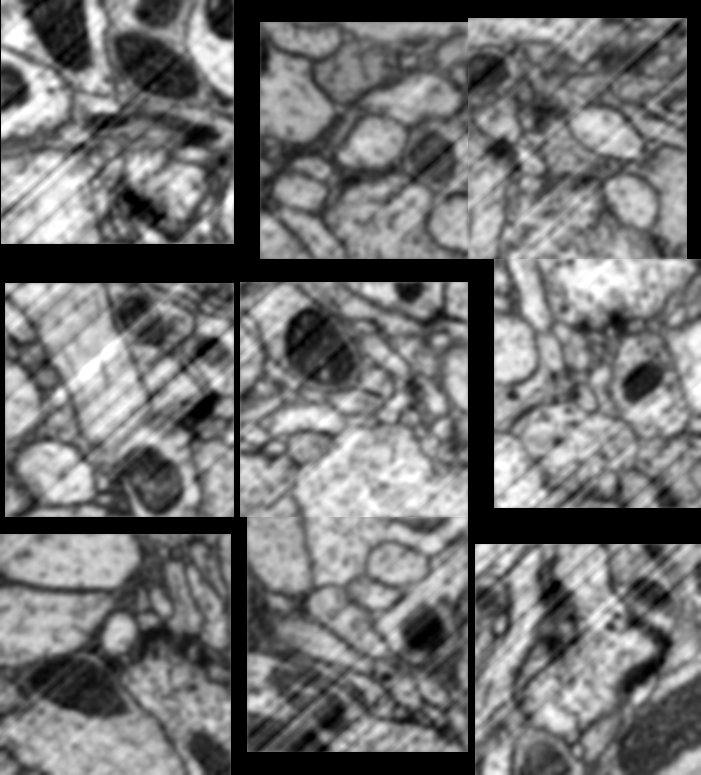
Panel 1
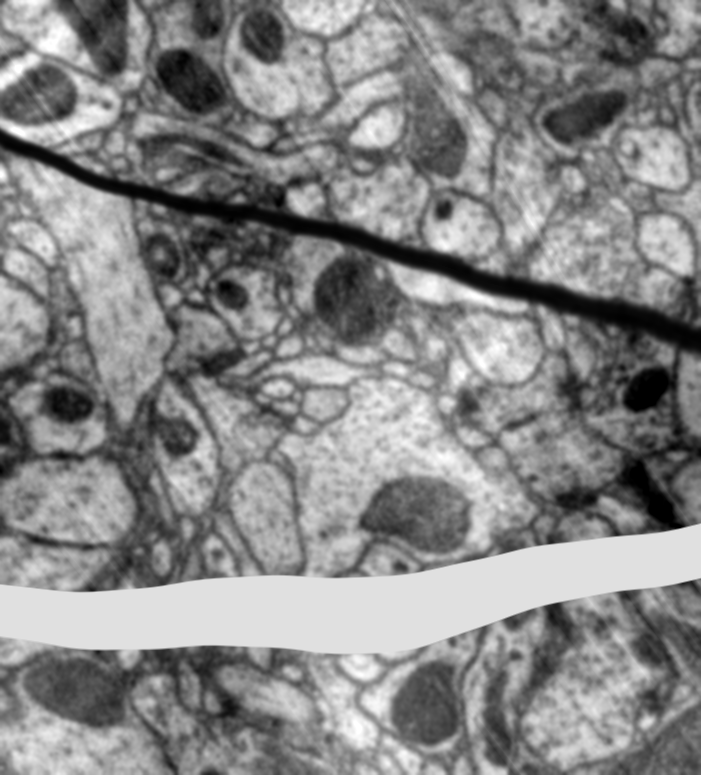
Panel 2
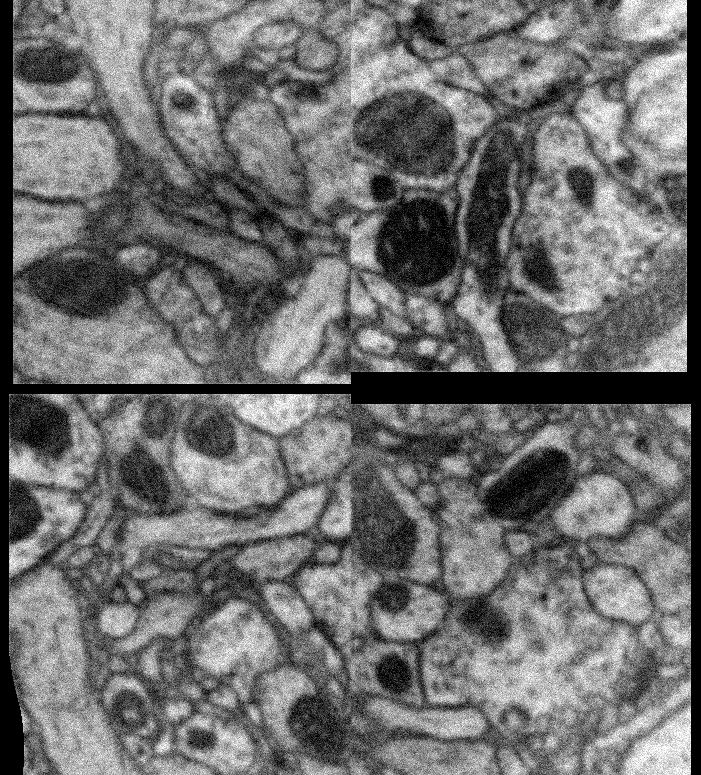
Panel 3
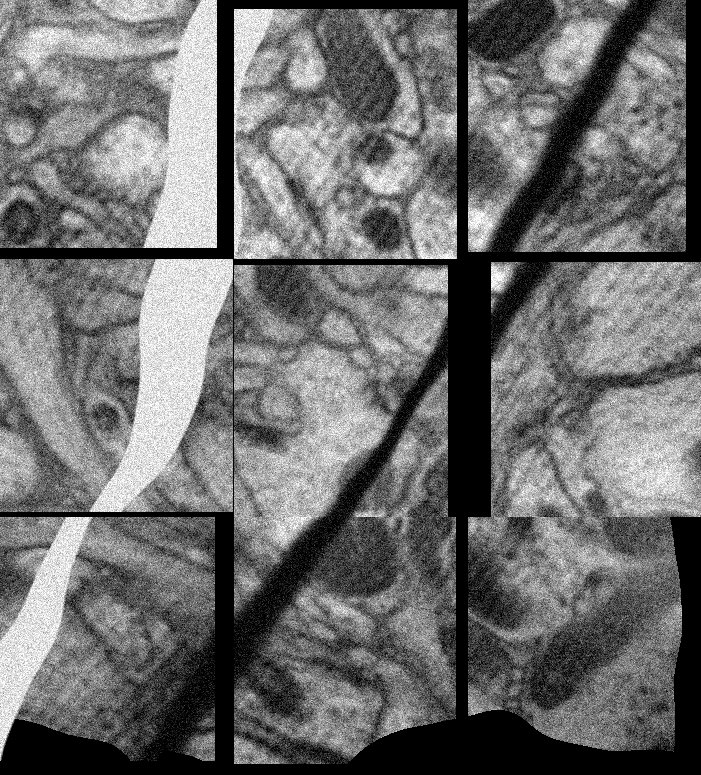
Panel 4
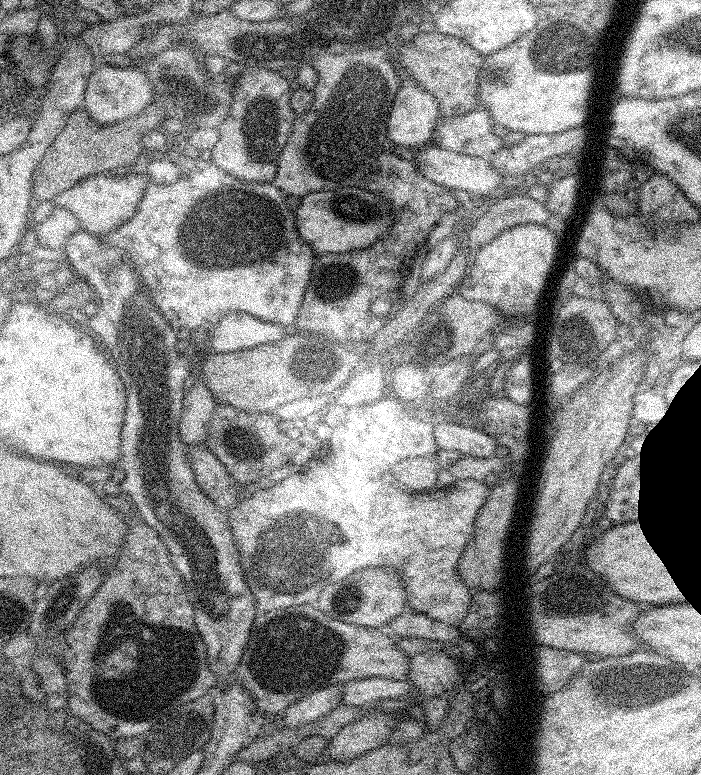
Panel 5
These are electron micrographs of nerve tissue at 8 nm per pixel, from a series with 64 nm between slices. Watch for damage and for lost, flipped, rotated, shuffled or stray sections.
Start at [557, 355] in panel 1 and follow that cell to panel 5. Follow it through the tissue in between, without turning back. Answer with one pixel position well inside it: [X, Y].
[250, 446]

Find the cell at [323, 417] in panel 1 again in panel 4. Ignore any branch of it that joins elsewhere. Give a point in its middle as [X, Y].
[131, 346]

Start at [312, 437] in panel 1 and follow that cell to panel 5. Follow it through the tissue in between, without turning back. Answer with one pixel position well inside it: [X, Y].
[419, 473]

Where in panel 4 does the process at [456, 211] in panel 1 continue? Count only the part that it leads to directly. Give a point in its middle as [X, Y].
[388, 165]

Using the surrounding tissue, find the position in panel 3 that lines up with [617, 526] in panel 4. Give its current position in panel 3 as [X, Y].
[682, 202]

